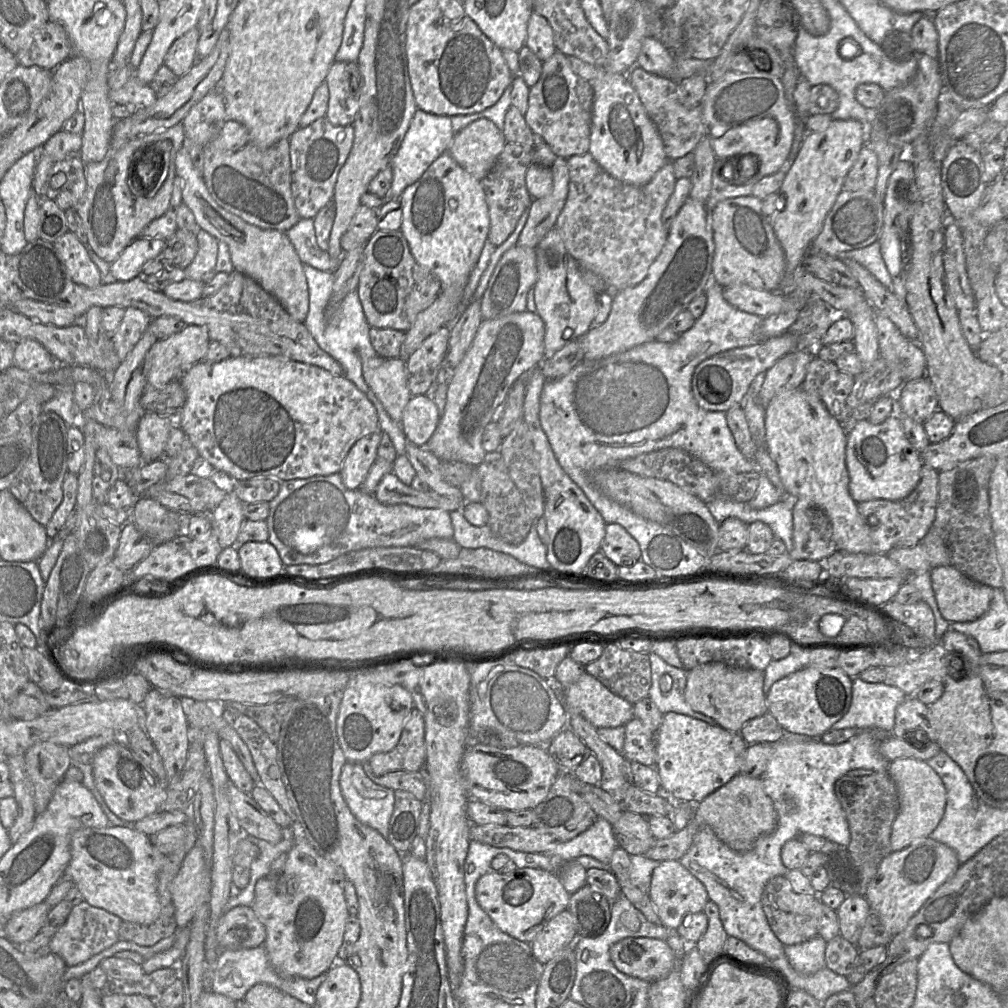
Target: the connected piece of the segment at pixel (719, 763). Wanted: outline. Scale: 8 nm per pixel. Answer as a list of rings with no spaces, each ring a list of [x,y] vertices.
[[[668,712],[656,734],[656,764],[661,793],[673,801],[699,804],[740,773],[748,744],[739,733],[688,715]]]

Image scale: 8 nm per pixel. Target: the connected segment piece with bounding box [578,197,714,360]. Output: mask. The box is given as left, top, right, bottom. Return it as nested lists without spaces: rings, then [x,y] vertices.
[[[690,197],[685,201],[685,203],[682,205],[680,210],[678,211],[676,217],[674,218],[669,232],[667,240],[660,252],[660,254],[656,257],[654,262],[651,264],[651,266],[648,269],[648,273],[646,277],[637,285],[625,288],[620,291],[614,291],[612,292],[612,303],[611,303],[611,309],[609,311],[609,314],[606,318],[606,320],[597,326],[591,327],[588,332],[583,335],[582,337],[578,338],[581,344],[581,347],[583,349],[583,360],[596,360],[603,357],[607,357],[612,354],[620,353],[626,350],[629,350],[635,346],[638,346],[640,344],[650,342],[653,340],[656,340],[656,337],[658,334],[668,327],[672,320],[683,310],[687,309],[688,304],[699,294],[704,294],[705,288],[707,284],[710,282],[710,276],[712,273],[712,261],[713,261],[713,255],[714,255],[714,242],[713,242],[713,233],[712,233],[712,208],[713,208],[712,202],[708,201],[697,201]]]

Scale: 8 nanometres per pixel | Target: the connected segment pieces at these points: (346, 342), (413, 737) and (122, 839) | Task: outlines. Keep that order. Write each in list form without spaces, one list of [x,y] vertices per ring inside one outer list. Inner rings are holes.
[[[303,264],[303,270],[306,276],[309,292],[309,309],[303,323],[317,344],[340,363],[343,369],[343,375],[353,382],[360,391],[365,393],[367,398],[373,403],[377,410],[380,430],[390,437],[397,455],[405,454],[407,438],[402,427],[391,419],[382,403],[369,388],[362,376],[363,359],[374,357],[377,355],[377,352],[370,342],[370,326],[366,320],[357,291],[353,290],[349,292],[335,311],[331,312],[329,311],[328,303],[334,283],[333,273],[321,271],[307,264]]]
[[[415,707],[405,722],[397,745],[385,753],[376,753],[369,764],[376,775],[393,771],[421,771],[426,760],[425,722]]]
[[[123,826],[88,827],[76,830],[72,835],[71,859],[65,875],[72,879],[84,900],[91,906],[102,908],[120,917],[123,921],[150,924],[160,914],[157,879],[165,860],[166,855],[153,846],[151,837],[134,828]]]

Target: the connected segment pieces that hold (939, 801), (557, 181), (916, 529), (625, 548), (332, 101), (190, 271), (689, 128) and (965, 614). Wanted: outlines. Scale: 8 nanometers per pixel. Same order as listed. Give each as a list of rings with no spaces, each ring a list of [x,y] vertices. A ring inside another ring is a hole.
[[[897,758],[889,763],[888,774],[896,785],[899,797],[899,810],[890,836],[891,851],[897,852],[931,835],[944,815],[947,793],[941,778],[923,760]]]
[[[557,157],[551,166],[553,184],[551,192],[545,197],[535,199],[529,206],[529,216],[522,230],[516,246],[535,248],[545,234],[554,228],[559,214],[561,213],[569,190],[569,170],[565,158]]]
[[[923,464],[920,471],[919,483],[906,498],[898,501],[873,499],[857,503],[858,512],[867,525],[870,516],[874,515],[878,518],[877,527],[873,524],[871,524],[871,527],[869,526],[871,537],[870,554],[888,554],[893,548],[898,546],[914,547],[925,537],[933,524],[936,515],[936,508],[938,504],[938,481],[939,472],[927,464]]]
[[[606,523],[600,551],[617,566],[622,565],[622,559],[625,556],[630,556],[637,561],[641,557],[638,542],[617,523]]]
[[[335,61],[325,83],[329,88],[326,118],[335,126],[352,125],[359,109],[363,77],[357,62]]]
[[[201,229],[197,233],[198,251],[192,263],[186,268],[186,279],[209,282],[216,272],[218,257],[218,240],[207,231]]]
[[[637,65],[628,72],[627,78],[659,132],[667,159],[673,161],[692,153],[699,141],[708,135],[701,108],[687,109],[680,103],[678,82],[673,79],[648,73]]]
[[[953,565],[930,570],[932,588],[942,616],[951,622],[971,622],[989,610],[993,588],[976,582]]]

